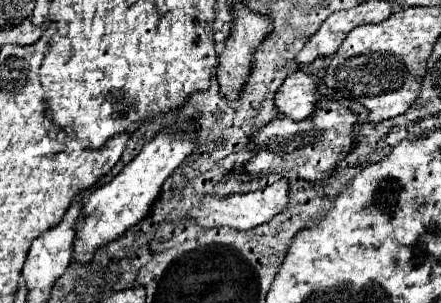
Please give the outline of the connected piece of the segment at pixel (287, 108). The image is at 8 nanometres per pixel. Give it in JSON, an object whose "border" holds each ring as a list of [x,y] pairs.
{"border":[[[294,71],[288,75],[274,95],[274,107],[294,121],[306,119],[314,111],[314,103],[316,83],[314,77],[306,71]]]}

